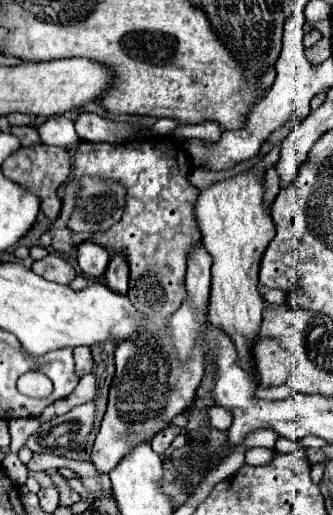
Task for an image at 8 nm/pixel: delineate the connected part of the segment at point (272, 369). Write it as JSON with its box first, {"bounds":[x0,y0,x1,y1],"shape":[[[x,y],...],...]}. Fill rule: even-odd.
{"bounds":[254,340,288,386],"shape":[[[262,340],[254,346],[256,372],[262,386],[280,386],[288,378],[288,354],[276,344],[276,340]]]}

